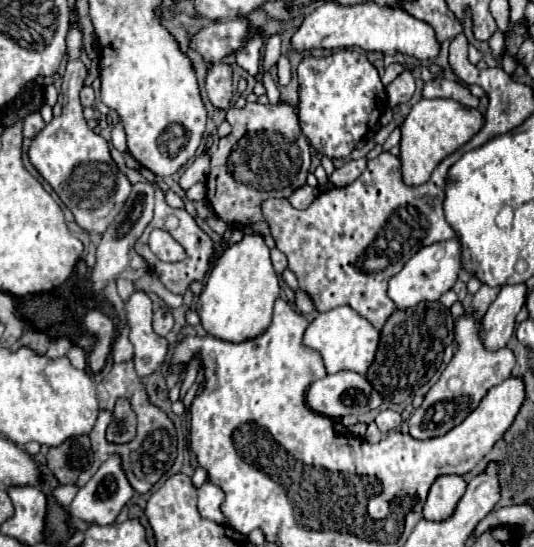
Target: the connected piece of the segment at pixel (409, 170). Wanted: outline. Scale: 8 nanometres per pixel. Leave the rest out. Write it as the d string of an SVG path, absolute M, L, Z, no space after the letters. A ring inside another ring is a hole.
M434 98L434 100L420 100L416 102L406 118L400 124L400 162L402 162L402 180L408 186L424 184L432 170L452 152L462 148L484 124L484 118L478 110L470 110L460 106L456 100Z

